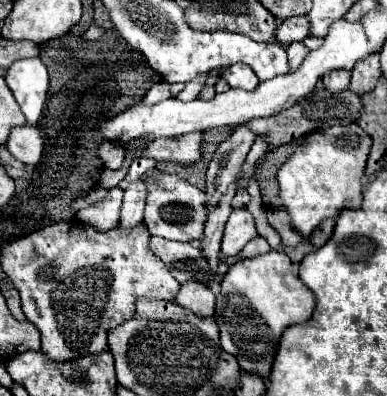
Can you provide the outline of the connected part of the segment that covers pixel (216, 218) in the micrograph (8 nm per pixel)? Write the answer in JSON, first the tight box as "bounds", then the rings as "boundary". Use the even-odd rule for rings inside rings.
{"bounds":[201,182,237,274],"boundary":[[[233,182],[229,186],[229,192],[223,196],[221,204],[207,216],[205,222],[205,234],[201,238],[201,252],[203,256],[209,260],[209,268],[213,274],[217,274],[217,264],[219,264],[219,244],[221,244],[221,236],[223,236],[223,226],[225,220],[231,212],[231,198],[237,192],[237,182]]]}

